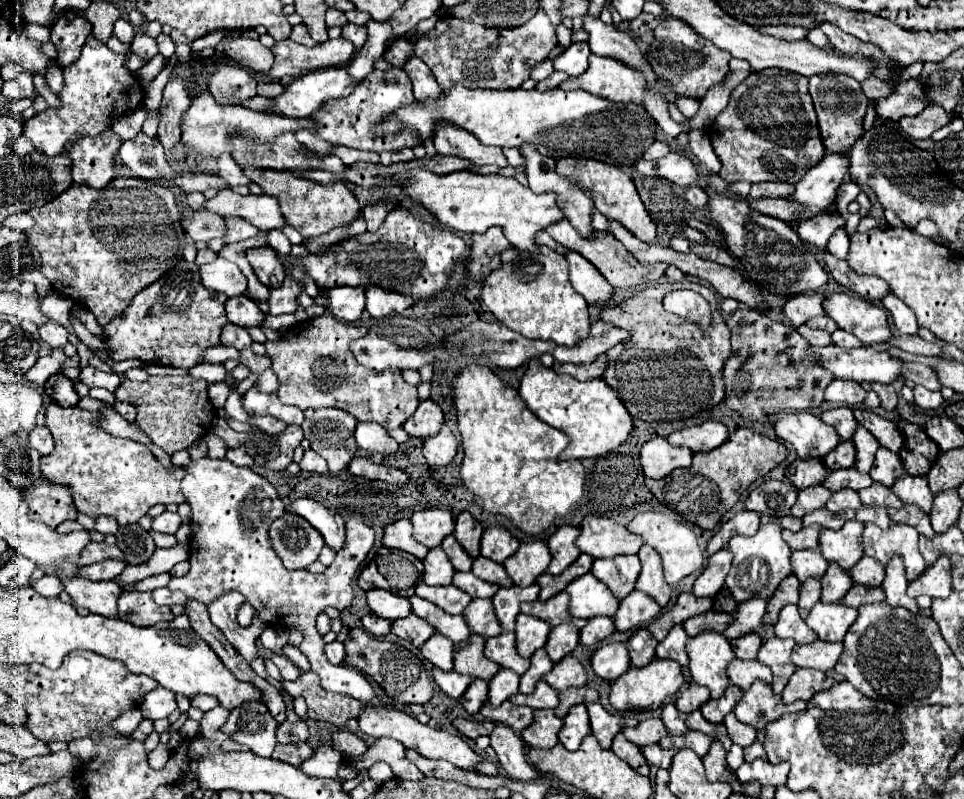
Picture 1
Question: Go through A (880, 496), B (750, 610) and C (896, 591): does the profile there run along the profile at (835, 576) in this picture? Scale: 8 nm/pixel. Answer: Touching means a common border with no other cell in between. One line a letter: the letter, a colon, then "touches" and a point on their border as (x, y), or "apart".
A: apart
B: apart
C: apart

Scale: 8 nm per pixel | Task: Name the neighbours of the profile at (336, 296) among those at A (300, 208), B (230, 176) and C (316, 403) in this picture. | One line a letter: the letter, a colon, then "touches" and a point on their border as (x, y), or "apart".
A: apart
B: apart
C: touches (341, 319)

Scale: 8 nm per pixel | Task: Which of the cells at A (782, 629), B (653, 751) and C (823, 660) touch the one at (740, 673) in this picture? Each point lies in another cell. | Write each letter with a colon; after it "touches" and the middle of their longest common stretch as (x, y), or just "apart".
A: apart
B: apart
C: apart

